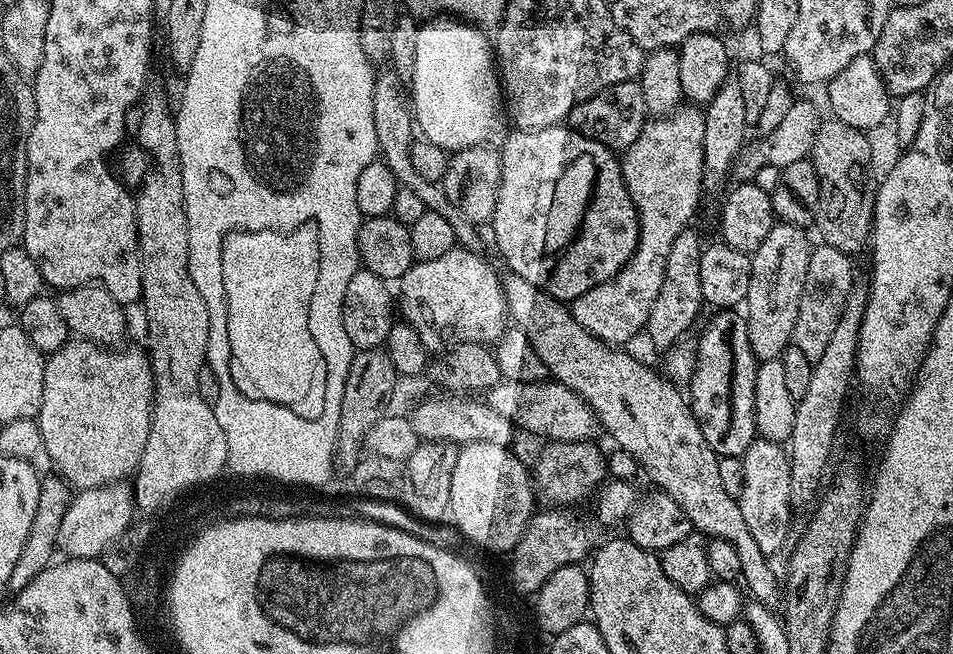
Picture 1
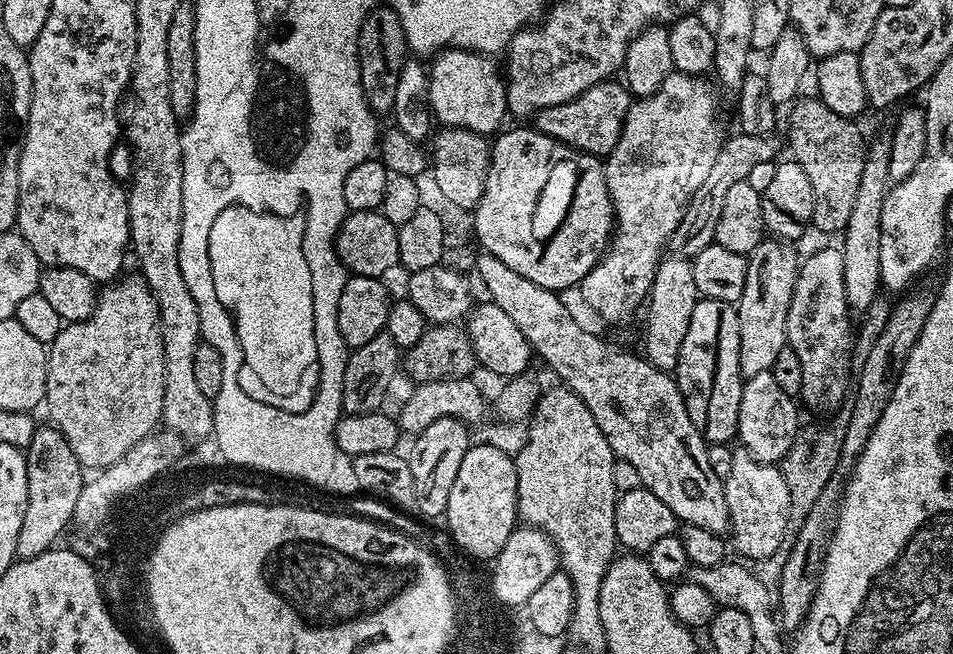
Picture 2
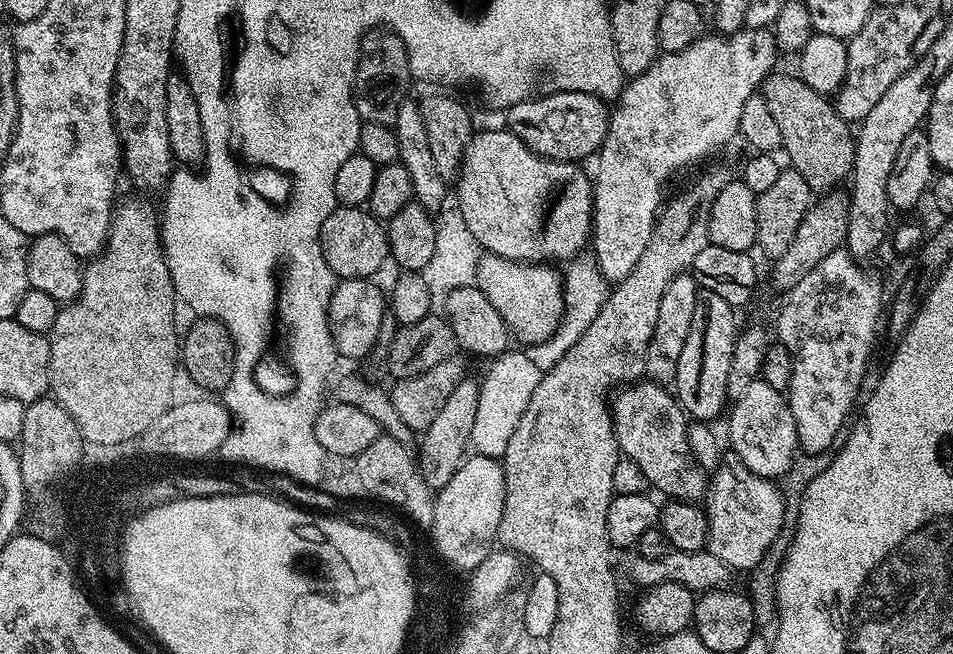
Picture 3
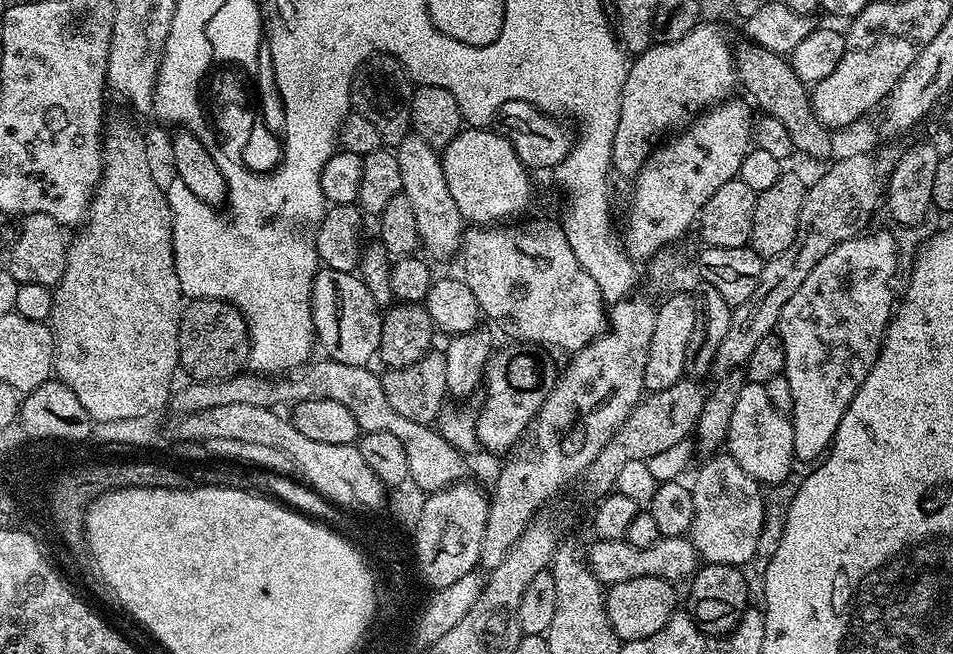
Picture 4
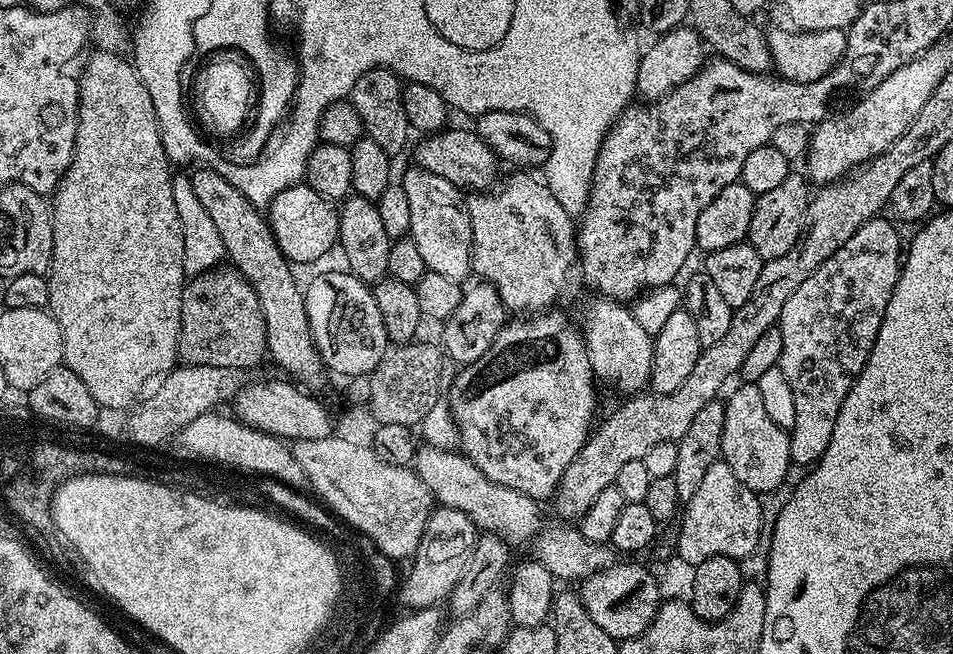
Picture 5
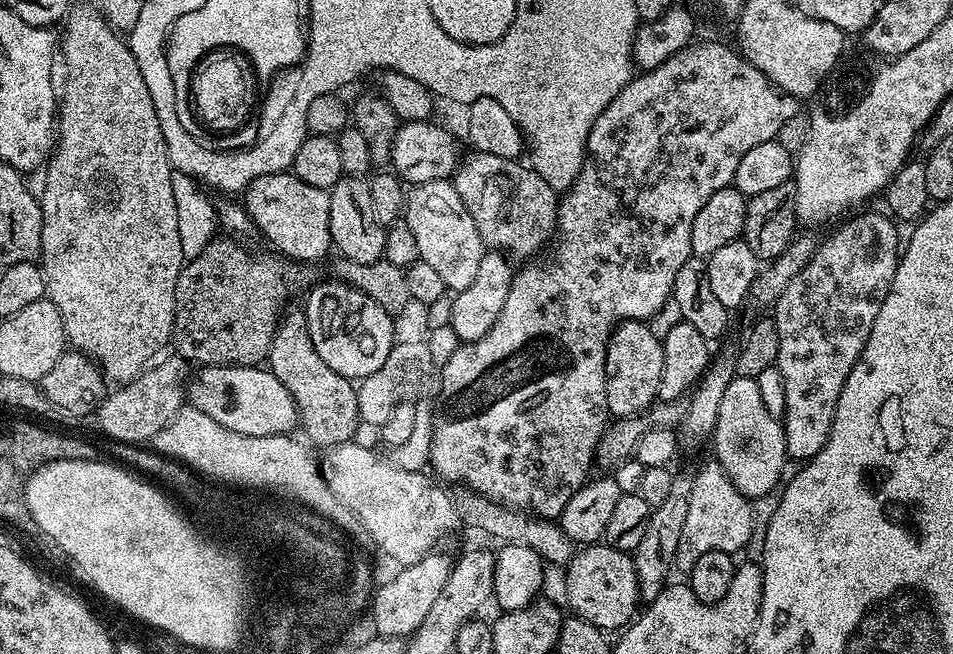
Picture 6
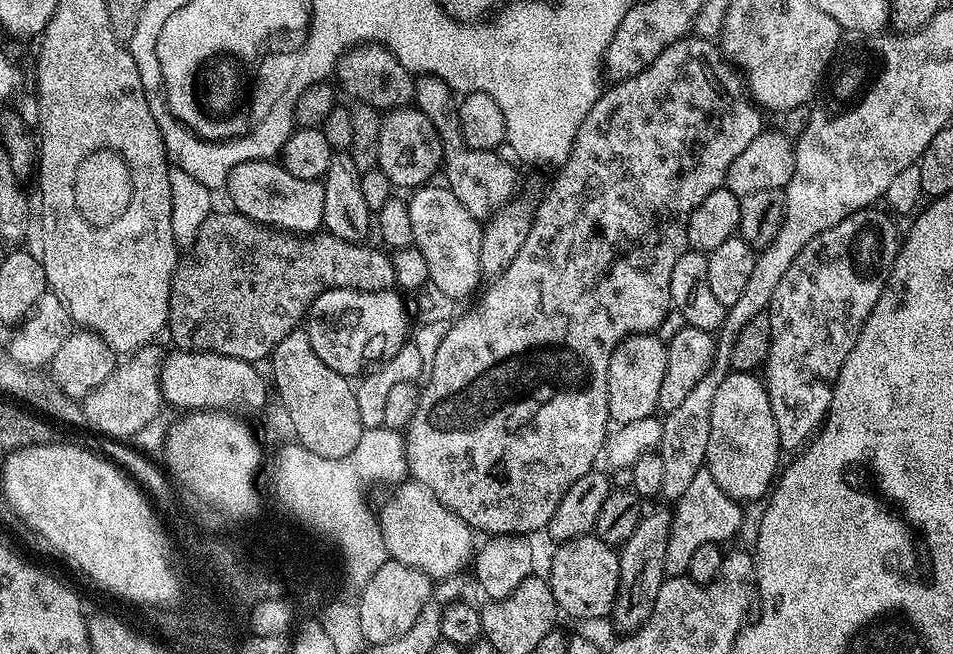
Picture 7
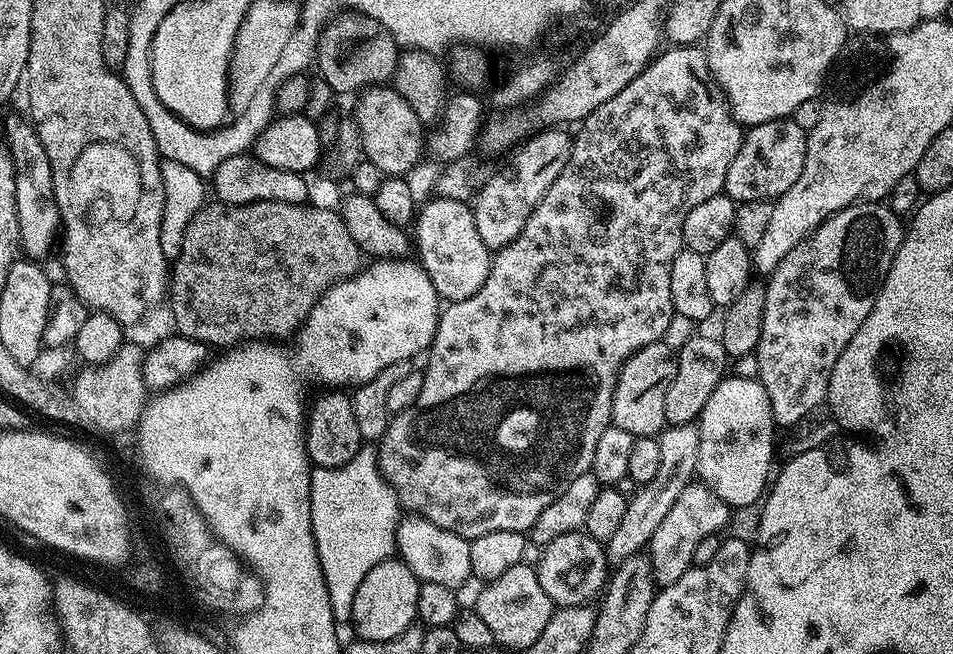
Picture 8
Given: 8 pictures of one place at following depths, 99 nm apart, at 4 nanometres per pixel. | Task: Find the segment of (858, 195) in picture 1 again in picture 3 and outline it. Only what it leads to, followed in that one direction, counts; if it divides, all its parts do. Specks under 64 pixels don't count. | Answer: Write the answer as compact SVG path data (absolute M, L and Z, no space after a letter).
M769 75L764 81L762 94L782 133L782 152L788 155L787 163L806 178L813 193L823 194L839 189L843 185L840 183L849 179L856 153L853 125L837 114L835 103L829 97L818 94L818 90L810 90L799 75L776 75Z

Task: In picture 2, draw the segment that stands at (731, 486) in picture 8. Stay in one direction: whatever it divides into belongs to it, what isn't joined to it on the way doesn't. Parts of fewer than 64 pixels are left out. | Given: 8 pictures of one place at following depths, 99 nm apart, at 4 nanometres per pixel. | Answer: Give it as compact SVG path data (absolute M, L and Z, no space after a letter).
M763 372L747 377L742 390L742 406L738 406L739 443L758 462L779 465L798 439L796 432L797 401L778 387L772 372Z

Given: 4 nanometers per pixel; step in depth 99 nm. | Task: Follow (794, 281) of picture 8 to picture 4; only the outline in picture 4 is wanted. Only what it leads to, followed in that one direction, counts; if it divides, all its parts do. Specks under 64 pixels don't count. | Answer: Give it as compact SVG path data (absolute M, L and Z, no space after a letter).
M876 232L873 236L868 235L861 234L855 236L852 240L842 242L842 246L834 246L834 250L830 250L830 254L826 254L826 258L822 258L822 262L818 262L818 266L814 266L814 270L810 270L806 282L802 282L802 286L798 286L798 291L791 296L790 302L786 302L786 306L782 306L778 335L782 338L782 346L786 350L786 366L784 367L783 379L785 381L788 380L788 396L792 399L790 419L792 433L794 434L794 457L797 461L819 461L827 453L828 449L832 447L832 439L838 430L838 422L842 422L842 414L846 414L846 406L850 406L854 394L858 394L858 386L862 386L866 374L870 374L870 370L880 353L880 346L884 343L884 334L888 330L888 322L894 315L892 279L895 278L896 267L900 264L900 252L896 249L896 240L890 233Z

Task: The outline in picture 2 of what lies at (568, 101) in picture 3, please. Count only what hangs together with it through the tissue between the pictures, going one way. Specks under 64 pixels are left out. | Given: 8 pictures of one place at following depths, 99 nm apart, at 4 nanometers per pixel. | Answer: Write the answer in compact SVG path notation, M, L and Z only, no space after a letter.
M615 79L606 80L603 84L590 86L590 90L586 90L576 100L541 108L534 117L534 127L537 132L563 144L569 144L580 152L589 152L592 156L606 158L610 150L614 150L622 134L626 114L633 103L634 97L623 83Z

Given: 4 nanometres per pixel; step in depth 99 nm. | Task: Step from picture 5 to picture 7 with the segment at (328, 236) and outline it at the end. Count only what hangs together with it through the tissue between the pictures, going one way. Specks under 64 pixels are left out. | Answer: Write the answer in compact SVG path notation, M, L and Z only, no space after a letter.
M274 160L242 162L230 170L226 181L228 200L233 209L259 224L283 228L297 234L311 234L324 221L325 190L317 180L297 178Z

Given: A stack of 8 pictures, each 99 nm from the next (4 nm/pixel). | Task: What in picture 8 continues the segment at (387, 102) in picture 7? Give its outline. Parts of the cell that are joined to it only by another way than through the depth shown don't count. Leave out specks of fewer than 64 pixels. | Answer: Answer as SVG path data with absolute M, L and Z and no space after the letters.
M340 14L325 27L316 44L315 67L320 67L319 79L329 84L331 91L359 94L367 88L387 85L396 72L401 49L396 39L374 18L359 14Z

